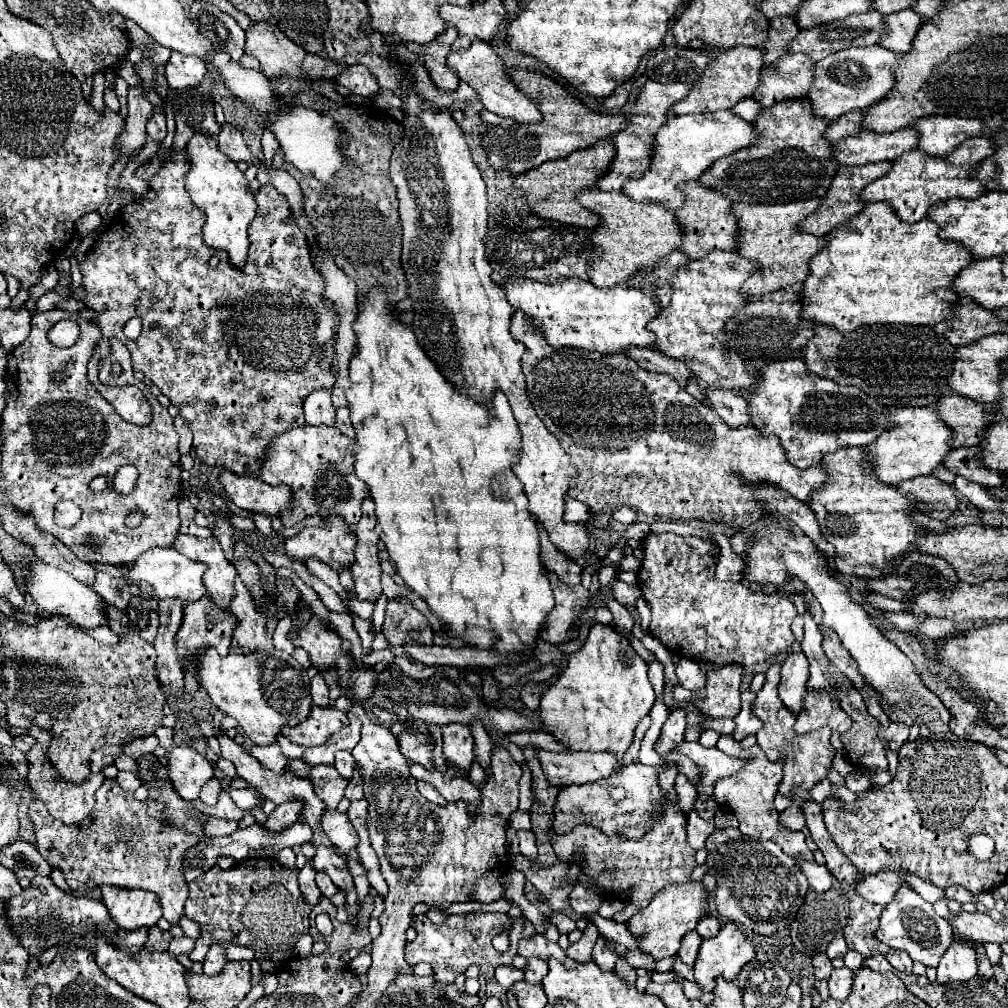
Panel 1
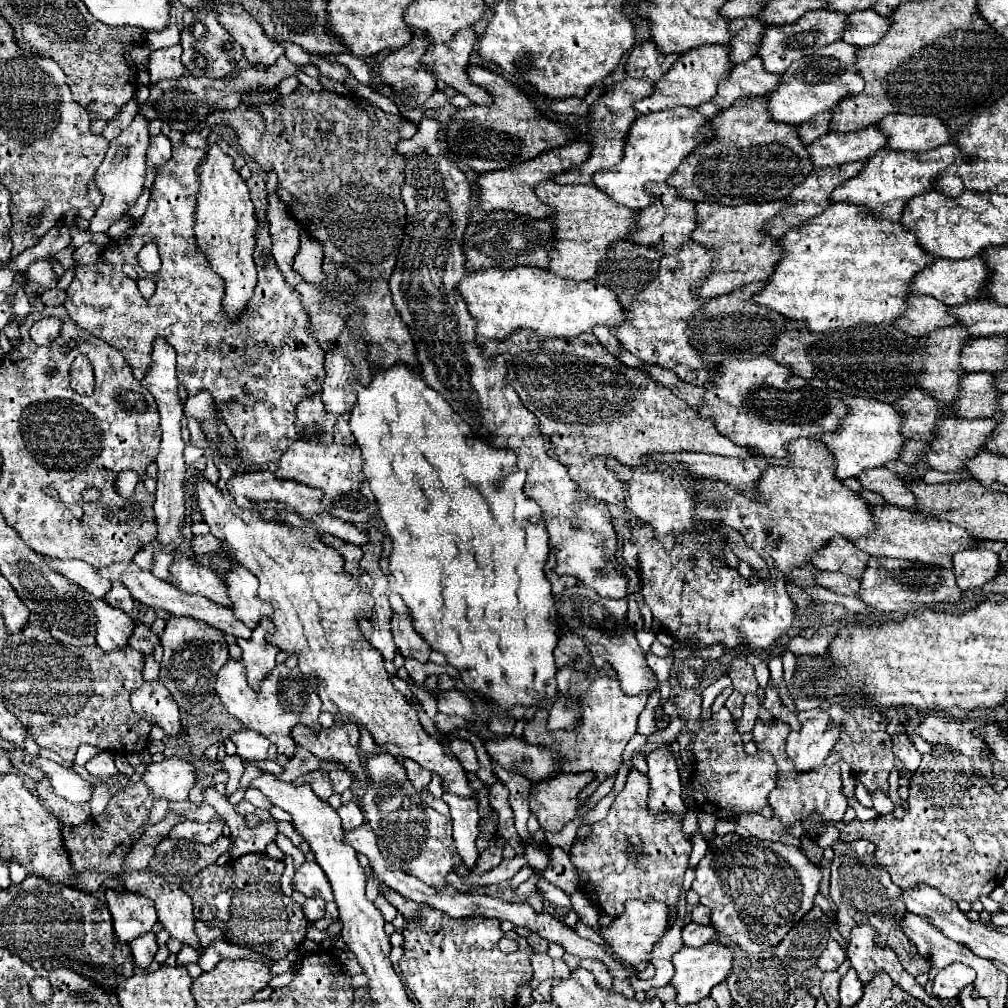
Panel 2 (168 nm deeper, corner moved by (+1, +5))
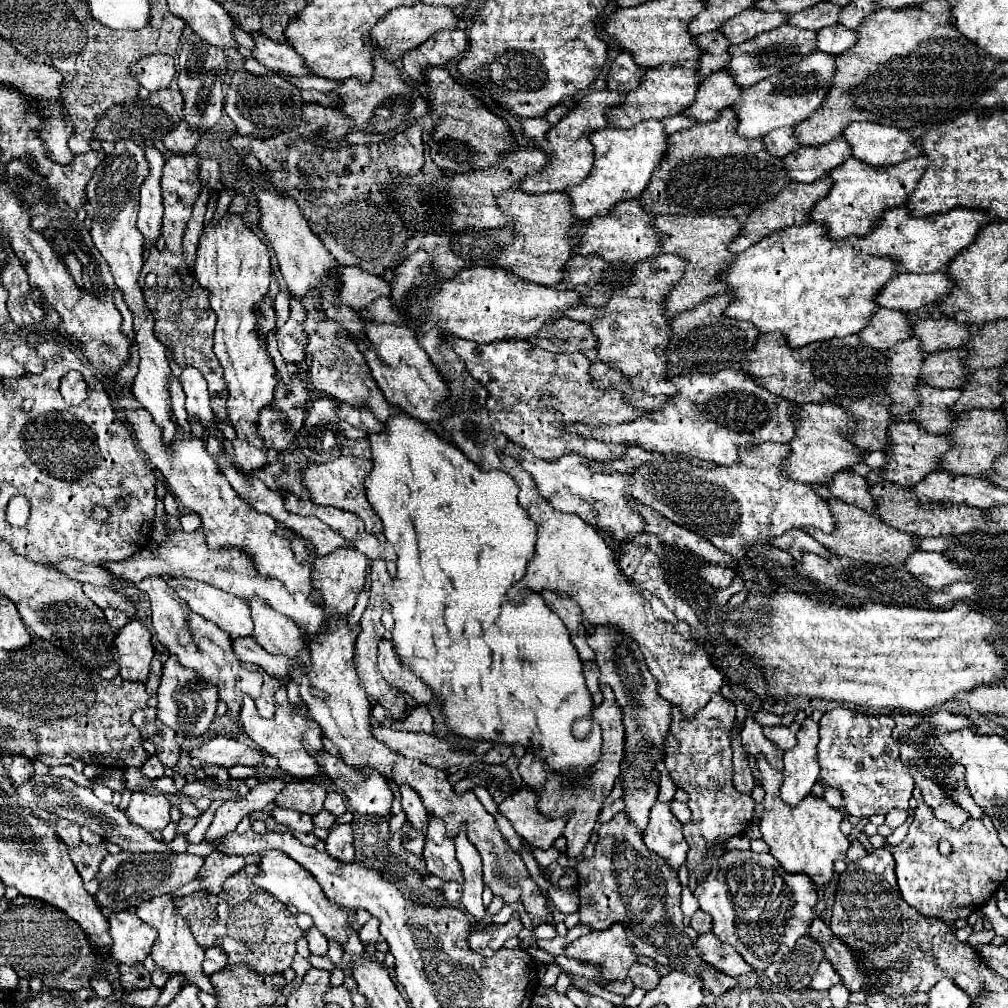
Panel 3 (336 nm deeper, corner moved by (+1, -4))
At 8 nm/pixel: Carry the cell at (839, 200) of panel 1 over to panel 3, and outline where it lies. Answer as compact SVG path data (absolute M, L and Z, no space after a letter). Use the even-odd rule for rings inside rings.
M821 177L819 181L815 183L789 183L783 193L779 193L779 197L773 197L771 201L765 201L763 205L759 205L759 209L751 211L747 217L743 217L743 229L739 233L739 237L735 237L735 241L729 245L731 253L741 253L743 249L751 247L755 241L761 241L763 237L767 237L769 233L777 231L777 229L785 229L785 227L791 227L791 225L803 225L803 223L809 223L809 209L823 197L829 193L831 189L831 179L827 177Z

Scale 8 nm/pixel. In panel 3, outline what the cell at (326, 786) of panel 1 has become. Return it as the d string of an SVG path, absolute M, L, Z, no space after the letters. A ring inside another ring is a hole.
M289 781L285 789L277 795L277 805L295 809L299 813L315 815L323 809L327 791L323 785L313 781Z

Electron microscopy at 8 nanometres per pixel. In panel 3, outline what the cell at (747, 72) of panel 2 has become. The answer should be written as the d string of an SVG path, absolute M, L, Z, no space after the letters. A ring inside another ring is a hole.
M727 71L713 73L703 79L703 85L699 85L699 93L695 95L695 105L683 115L693 117L695 121L713 121L721 109L735 103L739 91L741 87L733 83L733 77Z

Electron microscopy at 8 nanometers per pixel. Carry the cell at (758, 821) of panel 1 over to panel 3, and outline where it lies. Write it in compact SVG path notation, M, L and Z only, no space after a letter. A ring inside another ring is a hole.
M713 695L713 699L707 703L705 709L701 709L693 719L683 719L681 711L673 707L673 721L671 721L671 733L665 741L665 767L671 775L675 785L683 789L689 795L689 809L691 809L691 821L683 825L683 837L689 843L689 855L687 855L687 869L689 875L695 877L695 881L703 881L707 877L711 865L719 855L723 855L723 843L727 843L731 837L745 833L751 827L753 819L753 807L755 801L735 791L731 785L733 765L731 765L731 729L735 721L735 705L725 701L721 695ZM709 849L715 849L715 853L707 853Z

